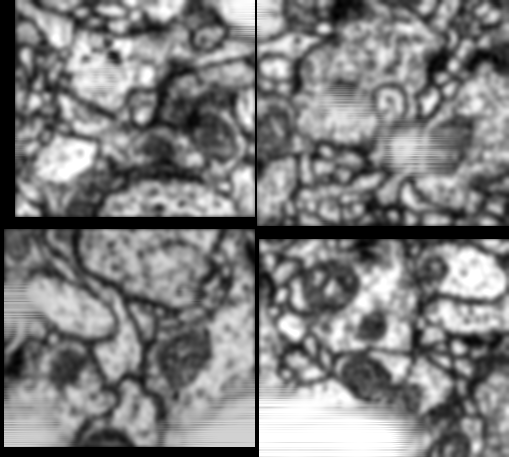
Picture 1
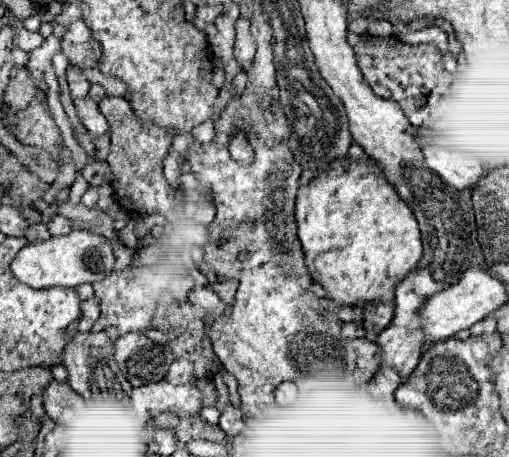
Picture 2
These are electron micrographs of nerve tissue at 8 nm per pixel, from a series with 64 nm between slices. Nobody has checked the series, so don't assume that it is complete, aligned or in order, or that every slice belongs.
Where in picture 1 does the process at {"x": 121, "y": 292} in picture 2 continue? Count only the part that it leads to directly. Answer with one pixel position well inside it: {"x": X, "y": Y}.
{"x": 383, "y": 287}

